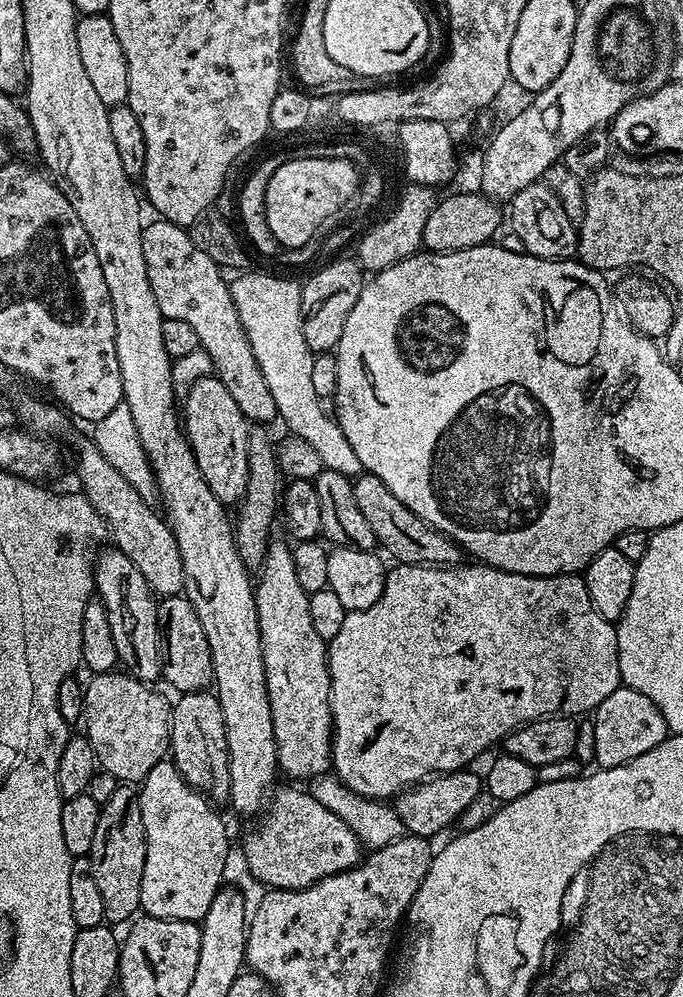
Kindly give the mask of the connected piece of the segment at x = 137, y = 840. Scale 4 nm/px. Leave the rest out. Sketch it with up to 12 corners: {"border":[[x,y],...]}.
{"border":[[135,787],[100,805],[90,859],[105,921],[141,911],[146,834]]}

